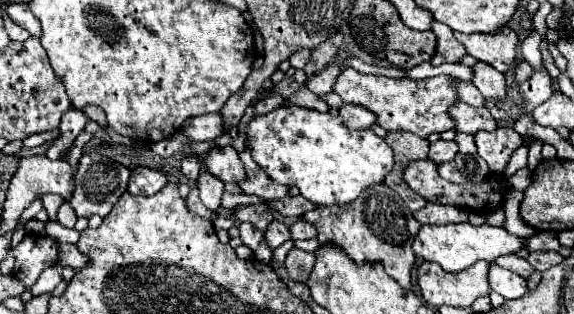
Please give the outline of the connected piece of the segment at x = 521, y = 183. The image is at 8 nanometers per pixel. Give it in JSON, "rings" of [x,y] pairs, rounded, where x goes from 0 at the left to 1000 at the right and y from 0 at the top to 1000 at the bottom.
{"rings":[[[916,532],[889,561],[885,583],[895,602],[913,608],[923,589],[925,570],[927,554]]]}

